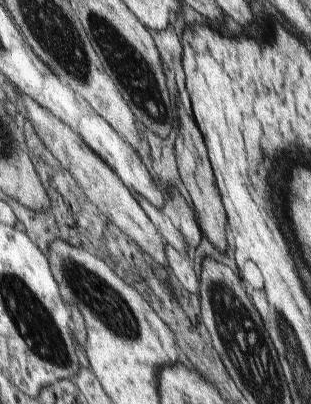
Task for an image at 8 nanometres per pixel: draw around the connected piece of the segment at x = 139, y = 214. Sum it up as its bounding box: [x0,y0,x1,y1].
[17,87,170,265]

